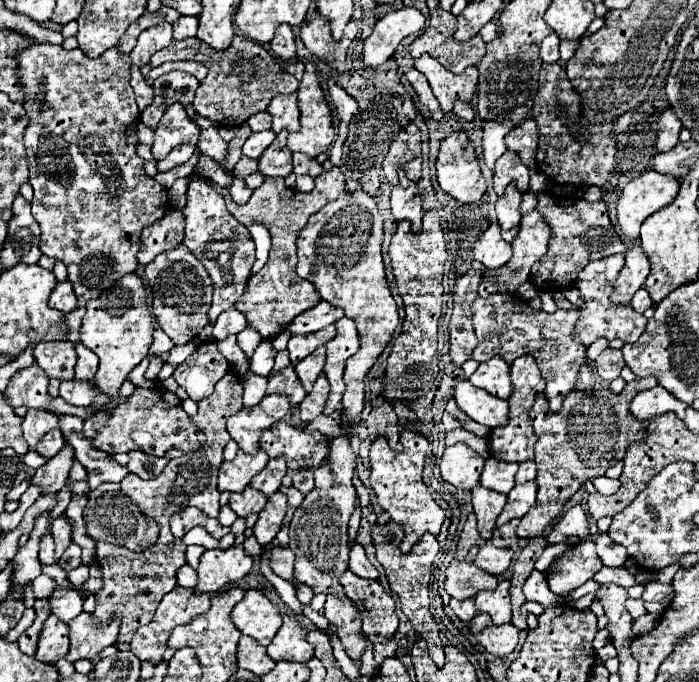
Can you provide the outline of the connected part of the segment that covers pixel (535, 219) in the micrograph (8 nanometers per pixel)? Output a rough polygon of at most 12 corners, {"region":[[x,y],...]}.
{"region":[[537,209],[523,215],[513,257],[485,271],[479,295],[515,293],[547,253],[549,225]]}

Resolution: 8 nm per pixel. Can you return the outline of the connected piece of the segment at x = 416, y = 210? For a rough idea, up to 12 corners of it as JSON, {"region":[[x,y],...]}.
{"region":[[399,173],[391,191],[397,221],[421,225],[423,207],[417,185]]}

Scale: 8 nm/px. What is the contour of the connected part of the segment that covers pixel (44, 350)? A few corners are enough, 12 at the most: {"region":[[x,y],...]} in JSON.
{"region":[[71,341],[39,343],[35,361],[51,379],[73,379]]}

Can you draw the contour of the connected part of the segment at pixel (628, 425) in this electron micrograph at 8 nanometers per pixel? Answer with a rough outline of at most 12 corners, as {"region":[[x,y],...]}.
{"region":[[573,391],[561,411],[537,395],[537,501],[517,535],[539,537],[589,479],[643,441],[621,393]]}

